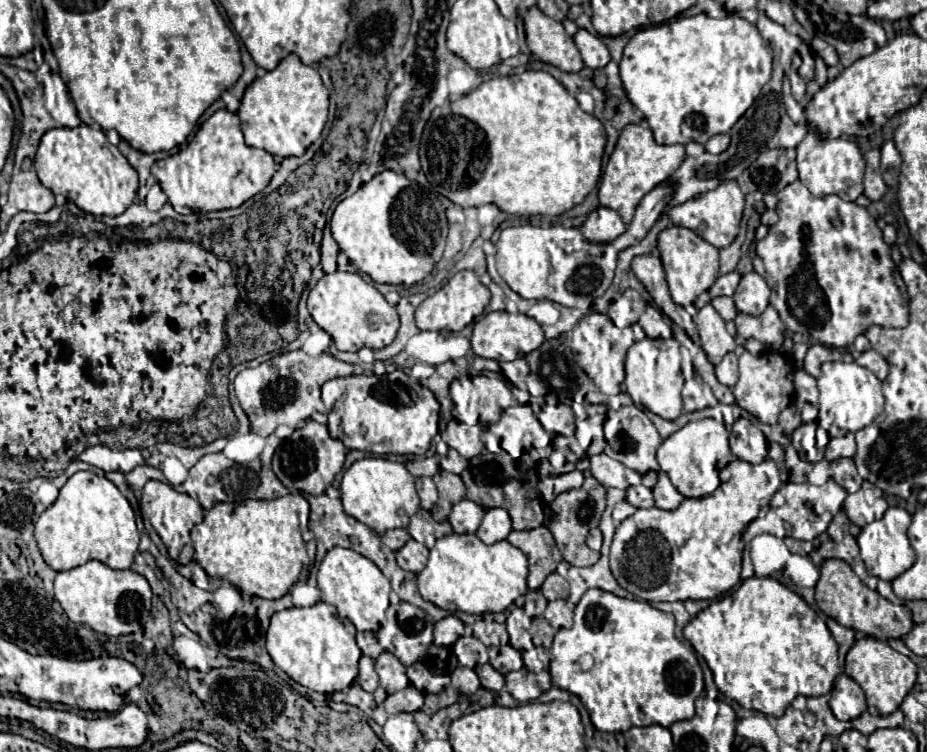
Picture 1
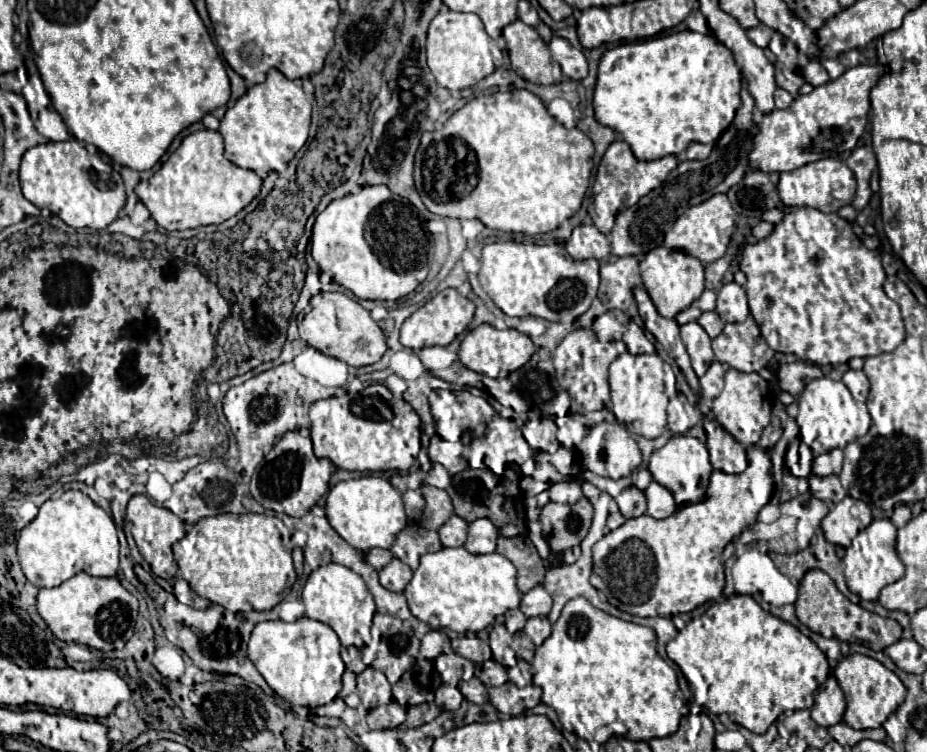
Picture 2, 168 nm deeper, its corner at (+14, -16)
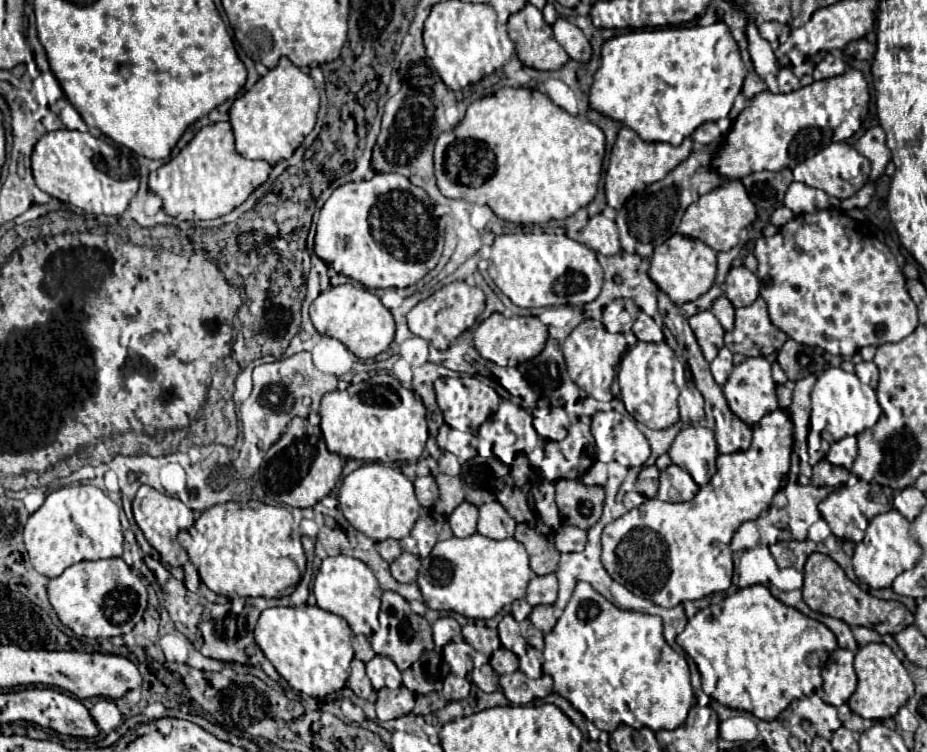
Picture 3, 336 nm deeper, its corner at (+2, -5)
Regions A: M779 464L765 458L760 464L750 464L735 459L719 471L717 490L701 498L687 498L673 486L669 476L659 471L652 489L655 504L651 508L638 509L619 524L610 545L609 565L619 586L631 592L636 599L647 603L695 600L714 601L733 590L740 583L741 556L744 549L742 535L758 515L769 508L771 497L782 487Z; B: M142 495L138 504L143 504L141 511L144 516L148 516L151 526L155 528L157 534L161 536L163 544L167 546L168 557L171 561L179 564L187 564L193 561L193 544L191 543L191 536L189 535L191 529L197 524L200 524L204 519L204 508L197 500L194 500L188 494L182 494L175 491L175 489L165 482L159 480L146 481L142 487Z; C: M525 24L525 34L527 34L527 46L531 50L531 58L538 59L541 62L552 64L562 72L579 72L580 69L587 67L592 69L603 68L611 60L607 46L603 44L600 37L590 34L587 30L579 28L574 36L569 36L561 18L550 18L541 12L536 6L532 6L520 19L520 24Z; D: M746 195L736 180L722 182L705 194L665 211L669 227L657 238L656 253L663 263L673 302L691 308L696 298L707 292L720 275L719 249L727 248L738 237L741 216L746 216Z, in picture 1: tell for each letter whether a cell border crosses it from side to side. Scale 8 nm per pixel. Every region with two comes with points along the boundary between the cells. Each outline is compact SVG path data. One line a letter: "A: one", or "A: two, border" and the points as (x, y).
A: two, border (686, 497), (673, 509), (663, 509), (654, 505)
B: one
C: two, border (572, 36), (578, 51), (584, 66)
D: two, border (669, 224), (681, 225), (692, 229), (718, 249)

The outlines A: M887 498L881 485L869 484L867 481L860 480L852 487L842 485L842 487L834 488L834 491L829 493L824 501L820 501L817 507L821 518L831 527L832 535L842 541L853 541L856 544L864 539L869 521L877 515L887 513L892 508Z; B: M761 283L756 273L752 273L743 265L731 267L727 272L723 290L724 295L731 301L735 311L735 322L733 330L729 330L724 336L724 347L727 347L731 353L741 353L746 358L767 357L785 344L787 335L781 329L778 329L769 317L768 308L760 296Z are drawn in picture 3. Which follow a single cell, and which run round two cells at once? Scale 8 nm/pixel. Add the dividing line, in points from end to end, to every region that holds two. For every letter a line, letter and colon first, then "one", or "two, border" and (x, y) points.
A: one
B: two, border (759, 296), (750, 304), (736, 308)

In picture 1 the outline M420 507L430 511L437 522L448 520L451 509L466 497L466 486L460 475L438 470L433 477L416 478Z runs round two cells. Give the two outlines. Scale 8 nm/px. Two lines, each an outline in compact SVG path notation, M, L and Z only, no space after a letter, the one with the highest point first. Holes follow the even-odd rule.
M438 470L433 475L435 487L438 490L437 503L431 508L430 514L437 522L448 520L451 509L466 497L466 486L460 475Z
M422 476L416 478L415 484L417 484L417 495L420 498L420 507L424 510L431 511L433 505L438 500L438 490L435 487L432 477Z

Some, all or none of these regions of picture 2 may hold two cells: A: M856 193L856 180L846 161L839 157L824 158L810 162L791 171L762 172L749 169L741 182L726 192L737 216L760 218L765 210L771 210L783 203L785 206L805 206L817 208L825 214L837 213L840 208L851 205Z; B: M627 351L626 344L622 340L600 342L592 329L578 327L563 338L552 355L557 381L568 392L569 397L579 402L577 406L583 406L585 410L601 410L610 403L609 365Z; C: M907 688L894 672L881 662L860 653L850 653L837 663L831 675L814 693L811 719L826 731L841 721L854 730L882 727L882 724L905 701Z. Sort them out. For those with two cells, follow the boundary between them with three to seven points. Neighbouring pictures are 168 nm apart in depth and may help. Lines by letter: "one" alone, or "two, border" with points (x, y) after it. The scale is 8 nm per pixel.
A: two, border (780, 173), (776, 188), (781, 202)
B: one
C: two, border (832, 674), (845, 699), (842, 720)

